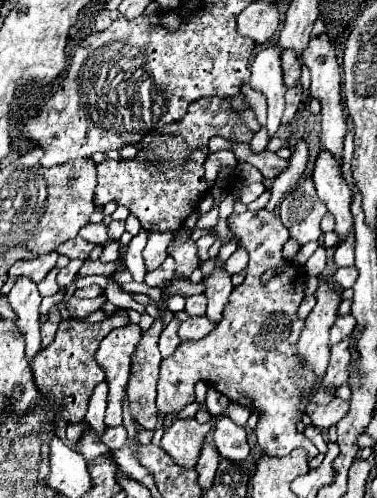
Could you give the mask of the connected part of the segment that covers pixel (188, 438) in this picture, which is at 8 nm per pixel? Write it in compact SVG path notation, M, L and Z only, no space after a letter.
M178 418L164 430L162 448L182 468L194 468L198 460L198 448L212 426L212 421L198 424L194 418Z

